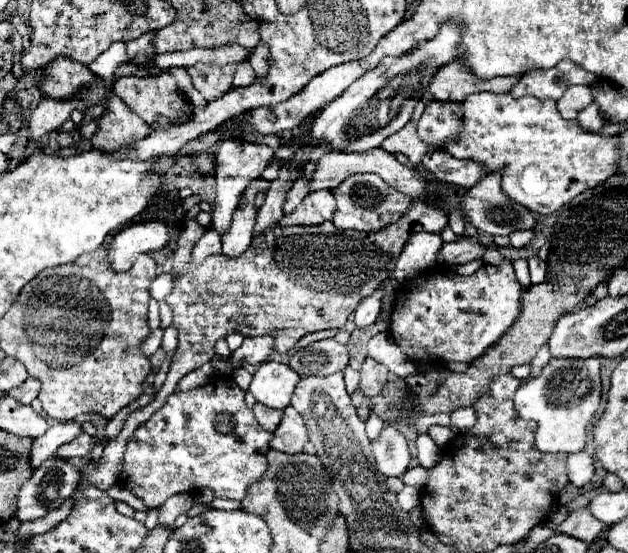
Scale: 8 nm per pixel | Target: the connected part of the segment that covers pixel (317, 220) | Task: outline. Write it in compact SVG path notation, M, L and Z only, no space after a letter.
M316 190L310 192L300 206L296 206L294 212L282 216L278 222L280 226L312 226L312 224L322 224L326 220L332 220L336 212L336 200L330 190Z

